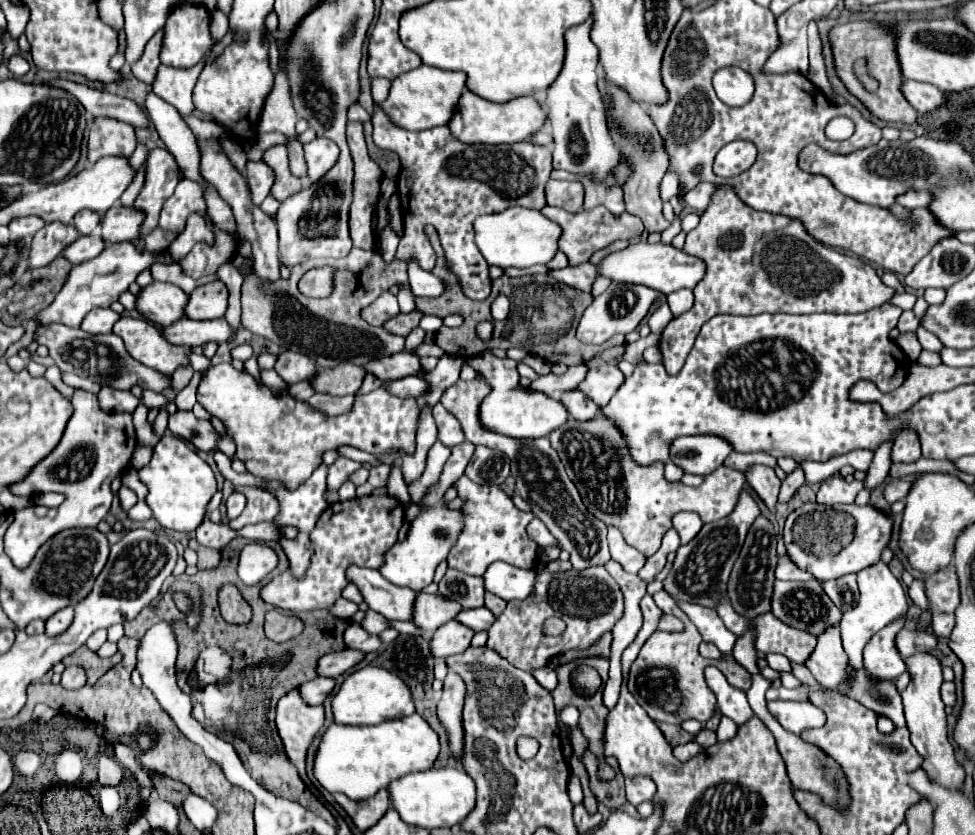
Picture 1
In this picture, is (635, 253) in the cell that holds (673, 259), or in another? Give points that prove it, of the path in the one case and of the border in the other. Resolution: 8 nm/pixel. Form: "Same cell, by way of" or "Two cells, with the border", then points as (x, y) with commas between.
Same cell, by way of (663, 262)

